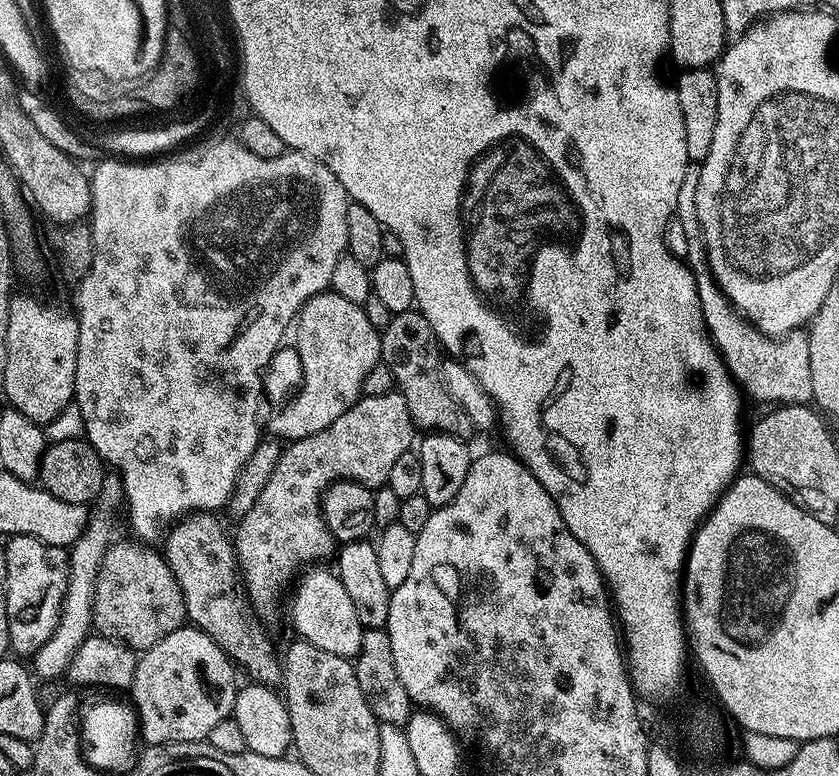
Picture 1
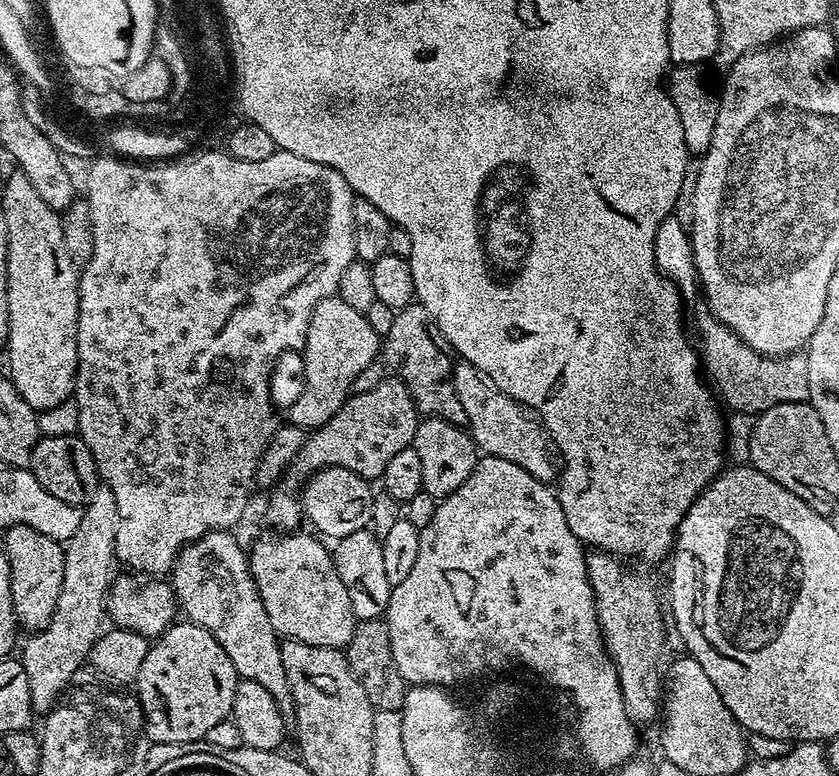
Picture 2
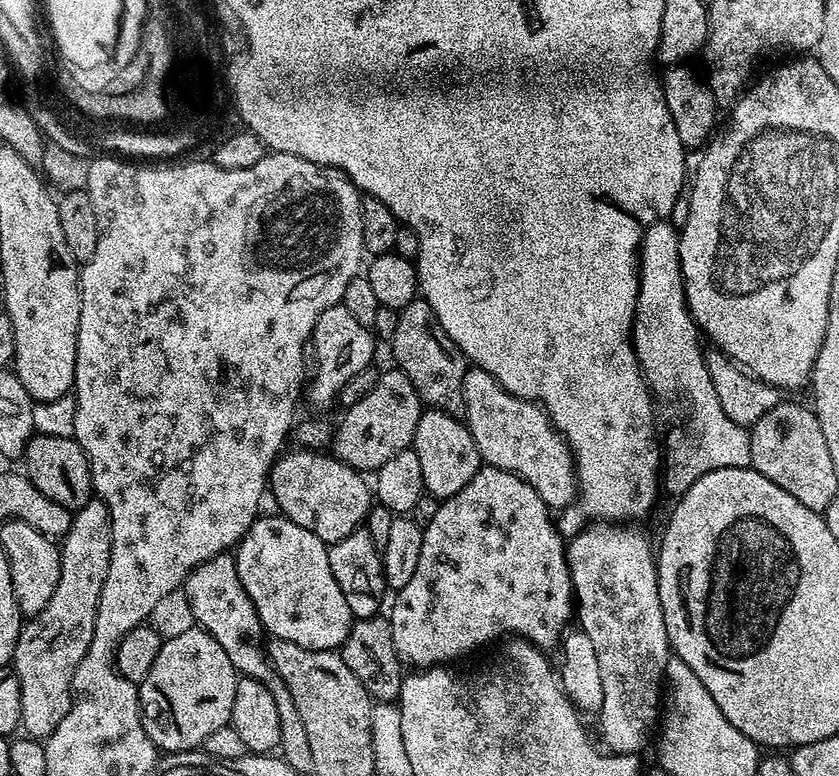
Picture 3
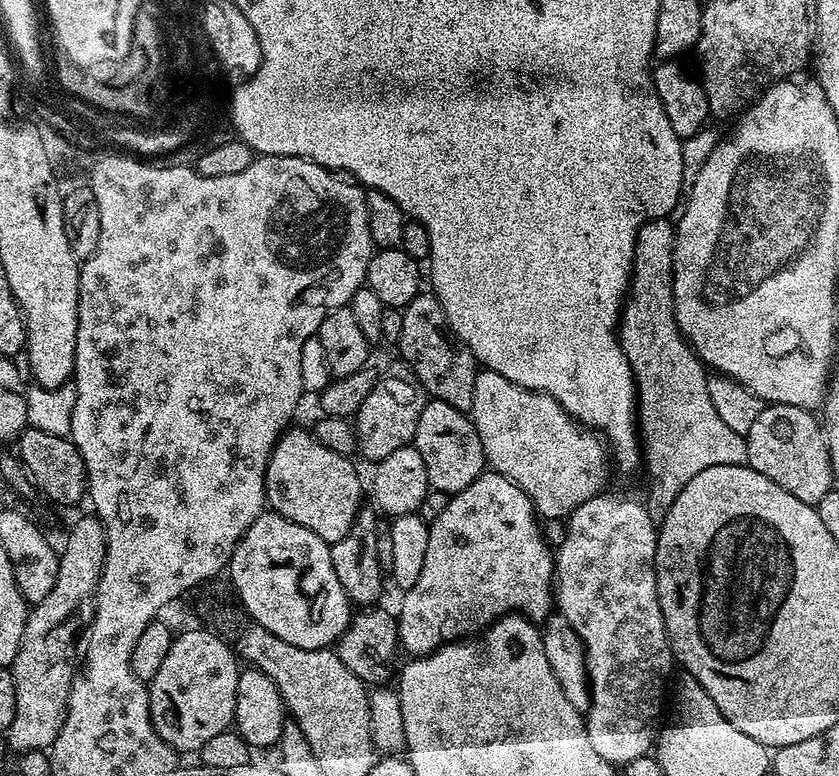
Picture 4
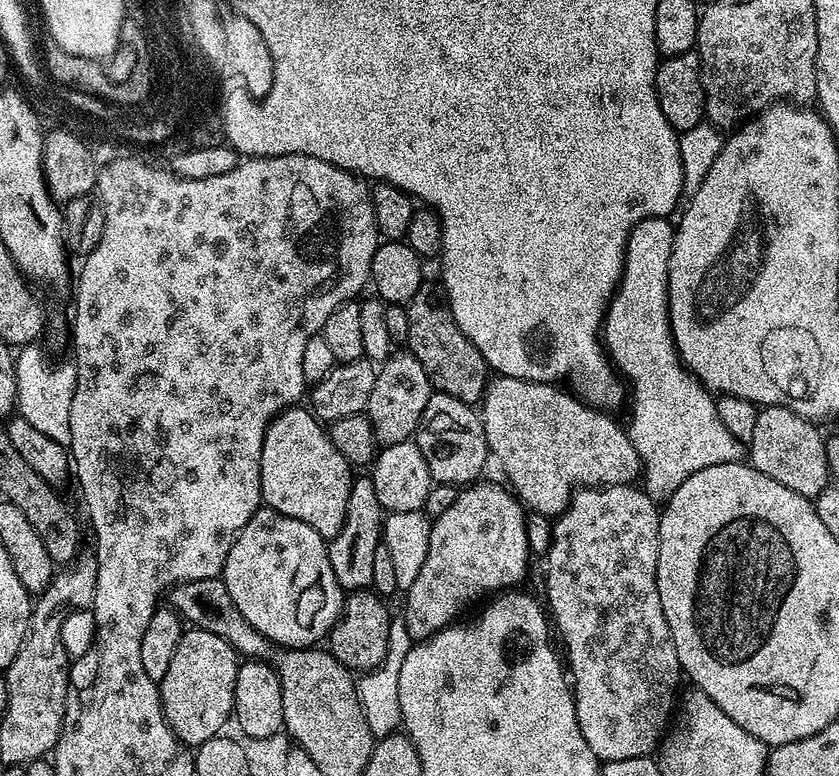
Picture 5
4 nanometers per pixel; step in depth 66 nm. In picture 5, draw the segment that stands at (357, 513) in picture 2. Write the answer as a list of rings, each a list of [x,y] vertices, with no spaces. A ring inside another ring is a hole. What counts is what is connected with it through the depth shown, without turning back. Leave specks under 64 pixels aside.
[[[304,406],[285,408],[270,422],[262,442],[260,463],[260,499],[278,514],[306,522],[331,542],[346,522],[346,504],[350,502],[353,465],[334,446],[325,425]]]

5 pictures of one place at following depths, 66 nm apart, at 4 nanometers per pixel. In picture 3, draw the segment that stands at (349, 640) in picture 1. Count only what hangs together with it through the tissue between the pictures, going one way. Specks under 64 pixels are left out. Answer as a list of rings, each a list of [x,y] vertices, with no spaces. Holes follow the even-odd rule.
[[[283,514],[275,515],[257,515],[244,539],[234,549],[238,578],[250,602],[254,602],[260,625],[269,637],[294,642],[294,646],[323,652],[339,649],[352,629],[354,617],[350,606],[346,606],[346,598],[342,598],[342,590],[338,590],[338,582],[334,582],[334,574],[330,574],[329,545],[310,534],[310,530],[298,526],[298,522]]]

